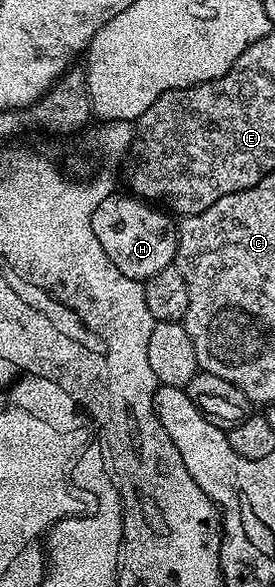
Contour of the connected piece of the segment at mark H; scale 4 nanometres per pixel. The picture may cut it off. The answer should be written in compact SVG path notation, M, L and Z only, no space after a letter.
M110 194L95 206L95 214L91 214L91 230L95 230L99 246L103 246L115 267L127 274L127 278L143 282L176 261L178 225L168 211L132 194L124 195Z

